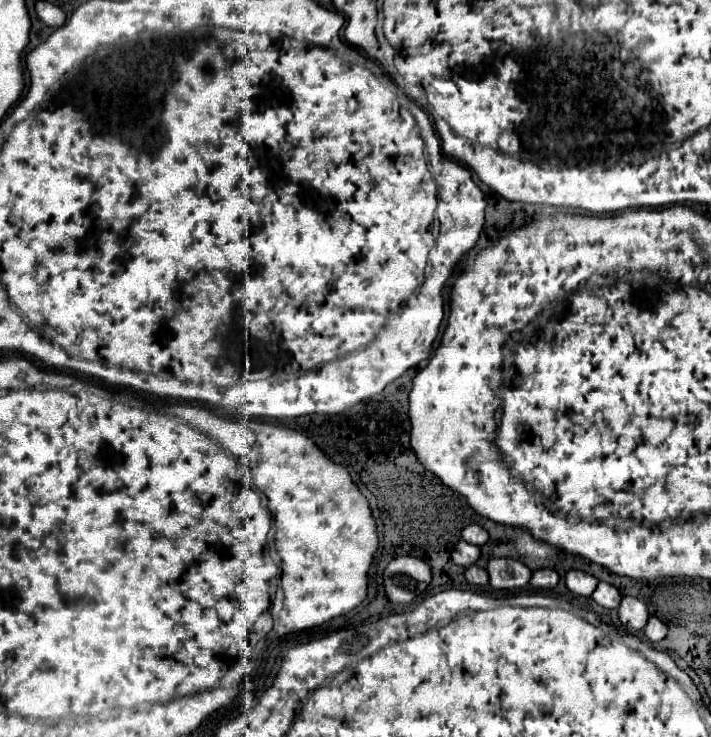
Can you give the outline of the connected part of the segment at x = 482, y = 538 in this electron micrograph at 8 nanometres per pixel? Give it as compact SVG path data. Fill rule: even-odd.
M470 524L470 526L466 526L464 530L462 530L462 538L466 540L466 542L470 542L470 544L476 544L476 546L484 546L486 542L488 542L488 532L482 526L478 526L478 524Z

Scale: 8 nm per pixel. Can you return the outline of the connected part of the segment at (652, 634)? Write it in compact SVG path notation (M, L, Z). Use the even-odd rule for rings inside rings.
M650 616L648 624L644 626L644 634L646 634L646 638L648 638L650 642L660 642L660 640L666 636L666 632L668 632L666 624L664 624L662 620L658 620L656 616Z

